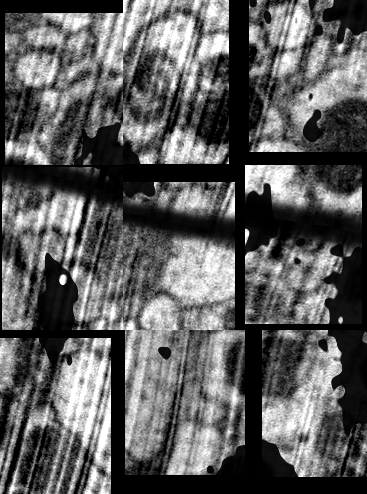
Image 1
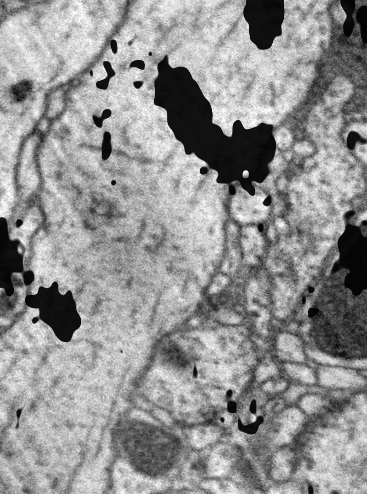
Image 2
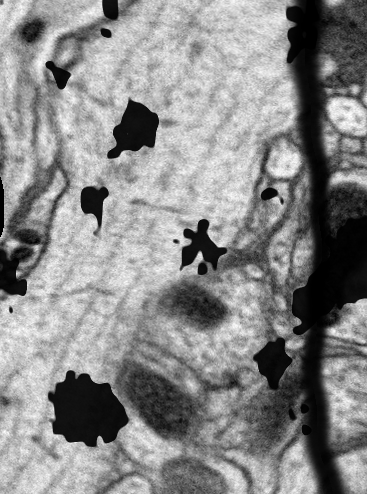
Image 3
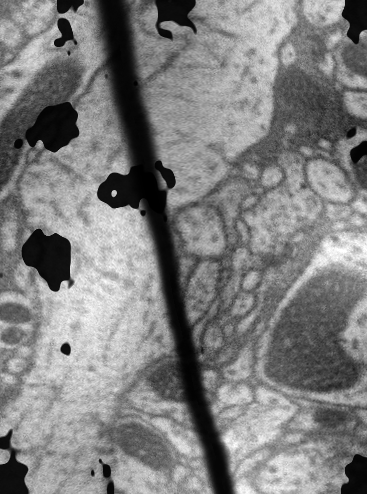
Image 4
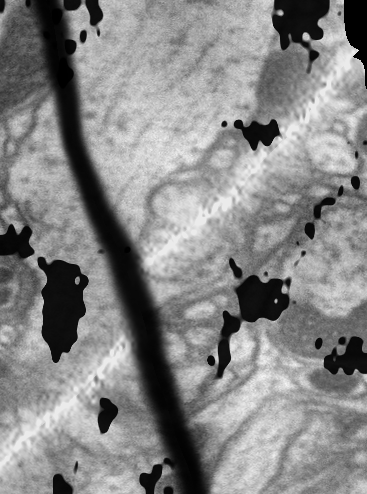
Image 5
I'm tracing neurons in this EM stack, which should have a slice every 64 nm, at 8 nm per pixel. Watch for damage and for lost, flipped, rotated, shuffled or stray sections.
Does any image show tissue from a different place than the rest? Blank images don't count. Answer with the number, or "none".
1

